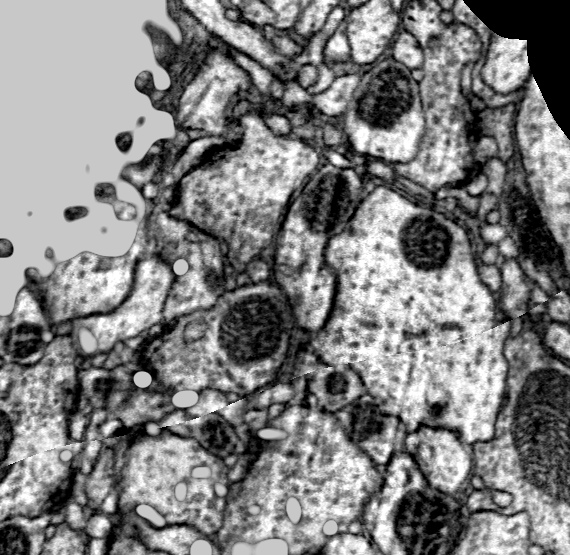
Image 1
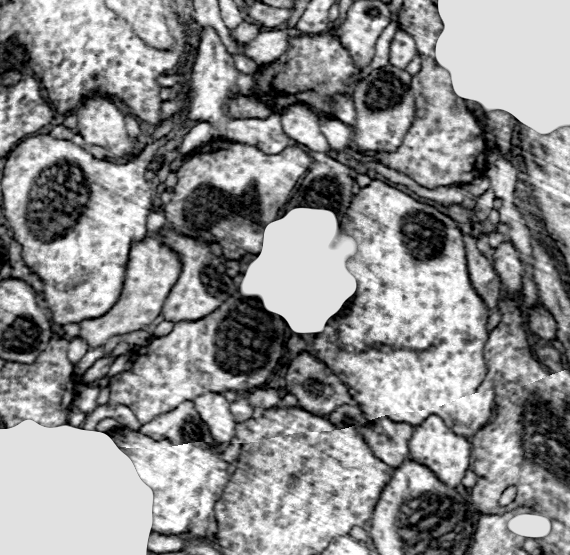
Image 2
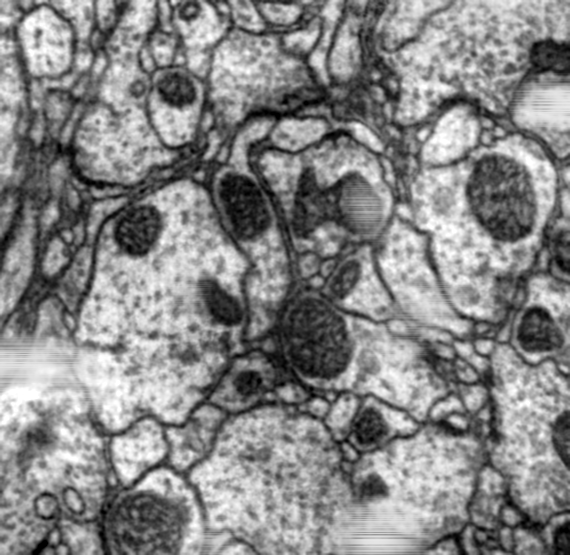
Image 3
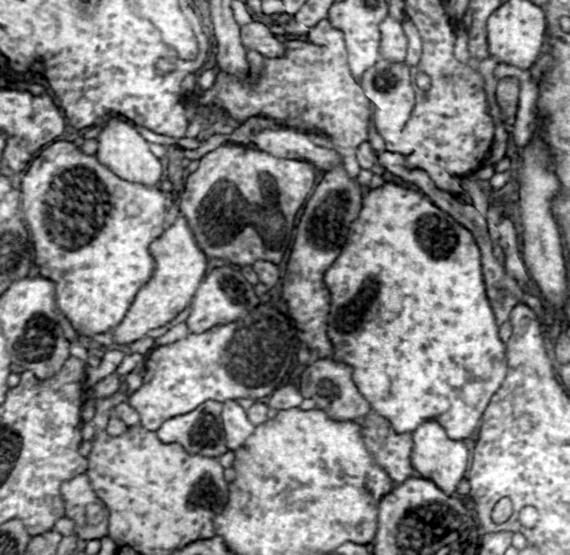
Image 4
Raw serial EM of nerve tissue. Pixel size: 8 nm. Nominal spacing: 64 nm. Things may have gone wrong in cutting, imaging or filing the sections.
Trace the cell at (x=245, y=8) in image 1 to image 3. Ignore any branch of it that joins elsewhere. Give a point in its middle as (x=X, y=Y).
(x=286, y=14)

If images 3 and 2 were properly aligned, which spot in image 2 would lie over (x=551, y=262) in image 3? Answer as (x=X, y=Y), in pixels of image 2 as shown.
(x=8, y=264)

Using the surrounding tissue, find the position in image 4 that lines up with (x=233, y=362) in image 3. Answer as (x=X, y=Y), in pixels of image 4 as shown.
(x=343, y=371)

